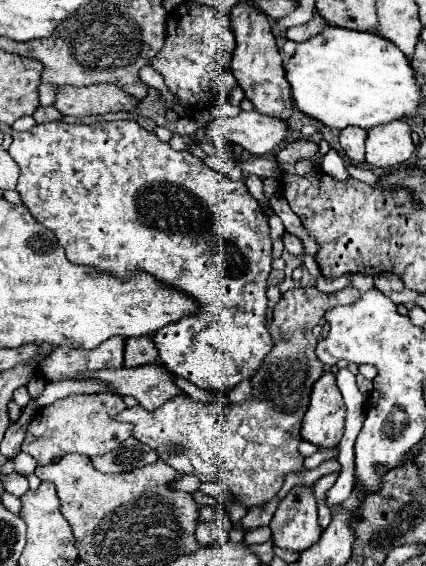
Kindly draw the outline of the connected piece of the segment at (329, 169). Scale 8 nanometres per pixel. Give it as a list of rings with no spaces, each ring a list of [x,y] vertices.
[[[330,150],[324,156],[324,160],[322,160],[322,172],[328,174],[328,176],[332,176],[332,178],[336,178],[336,180],[342,180],[342,182],[350,178],[350,174],[348,174],[348,170],[344,166],[344,160],[342,160],[342,156],[336,150]]]

